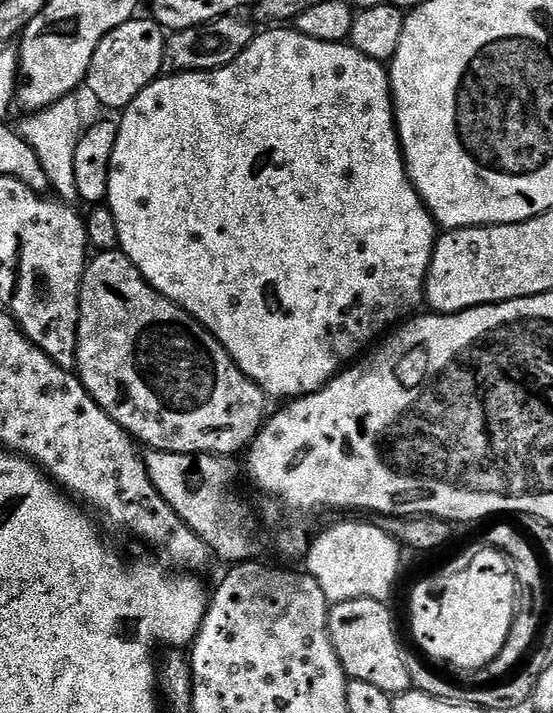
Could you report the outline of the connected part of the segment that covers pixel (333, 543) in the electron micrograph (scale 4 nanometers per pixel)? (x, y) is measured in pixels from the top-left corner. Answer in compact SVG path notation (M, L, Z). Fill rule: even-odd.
M379 523L373 524L336 524L325 532L315 533L306 553L306 571L314 577L318 586L322 586L322 594L326 594L329 605L350 602L354 598L370 598L371 600L391 601L392 587L396 584L396 575L400 572L401 545L396 537L381 530Z

